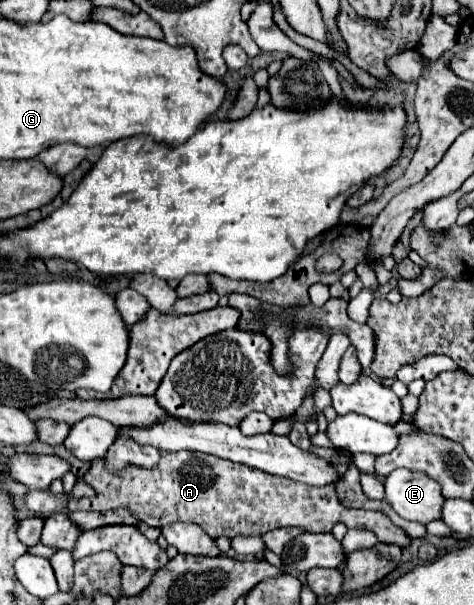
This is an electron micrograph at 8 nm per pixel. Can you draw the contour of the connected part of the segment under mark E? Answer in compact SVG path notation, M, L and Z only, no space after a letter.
M395 469L385 477L385 501L407 521L429 523L441 517L441 485L425 473Z

